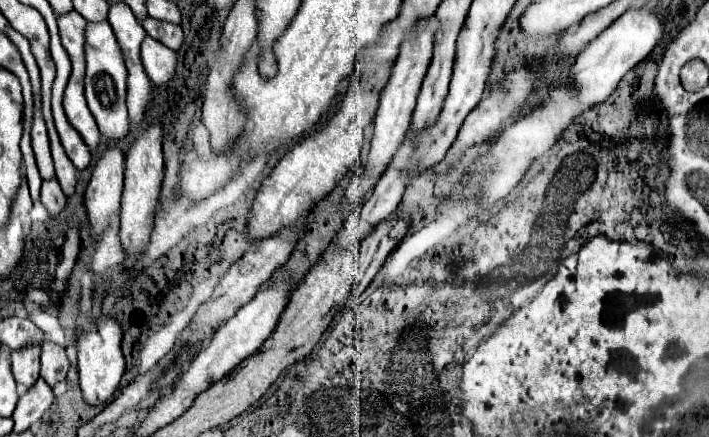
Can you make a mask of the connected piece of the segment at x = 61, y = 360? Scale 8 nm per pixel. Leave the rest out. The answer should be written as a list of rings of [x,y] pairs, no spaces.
[[[53,342],[41,344],[41,378],[53,388],[57,382],[63,382],[69,370],[69,360],[65,348]]]

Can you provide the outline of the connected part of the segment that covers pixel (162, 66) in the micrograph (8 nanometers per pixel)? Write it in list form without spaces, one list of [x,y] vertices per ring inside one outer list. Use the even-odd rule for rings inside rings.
[[[147,36],[141,46],[141,60],[147,76],[157,84],[167,84],[175,72],[175,52],[155,38]]]

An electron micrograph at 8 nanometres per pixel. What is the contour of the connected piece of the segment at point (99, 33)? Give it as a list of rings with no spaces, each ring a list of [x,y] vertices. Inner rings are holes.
[[[89,22],[85,28],[85,58],[87,58],[87,76],[85,76],[85,98],[91,114],[97,120],[97,126],[103,136],[109,140],[125,138],[129,132],[129,116],[125,108],[125,82],[127,68],[123,64],[121,50],[117,46],[115,34],[109,22]]]

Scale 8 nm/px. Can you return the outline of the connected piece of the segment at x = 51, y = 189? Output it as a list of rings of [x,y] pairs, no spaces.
[[[51,178],[49,182],[43,182],[41,188],[41,200],[47,206],[49,214],[59,214],[65,208],[65,194],[61,190],[61,186],[57,184],[57,178]]]

